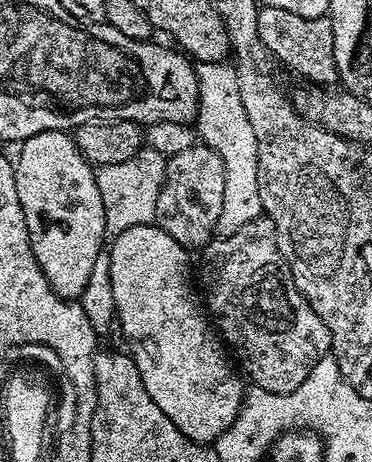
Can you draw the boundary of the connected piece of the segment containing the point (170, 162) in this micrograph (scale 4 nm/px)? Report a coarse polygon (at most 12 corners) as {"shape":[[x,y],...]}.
{"shape":[[204,143],[167,157],[156,227],[184,248],[213,239],[222,158]]}

